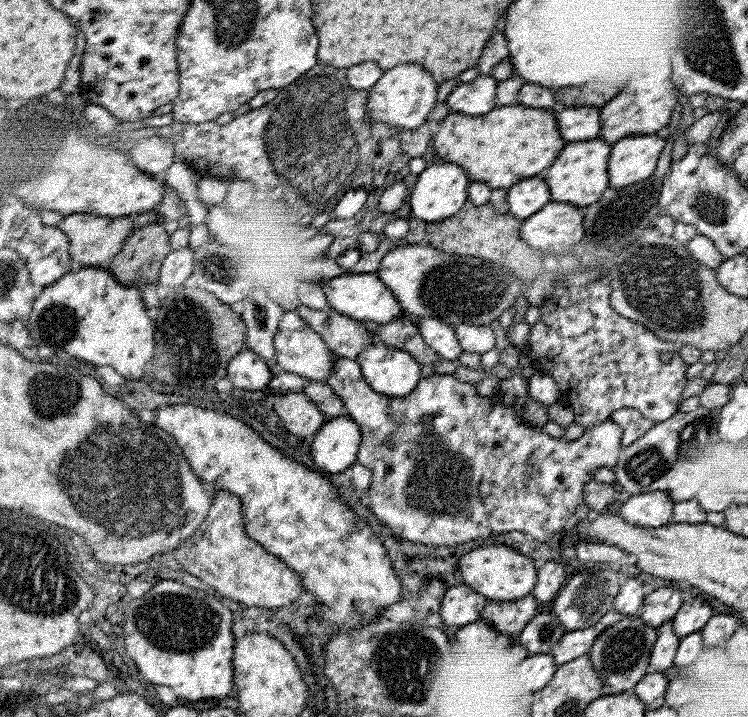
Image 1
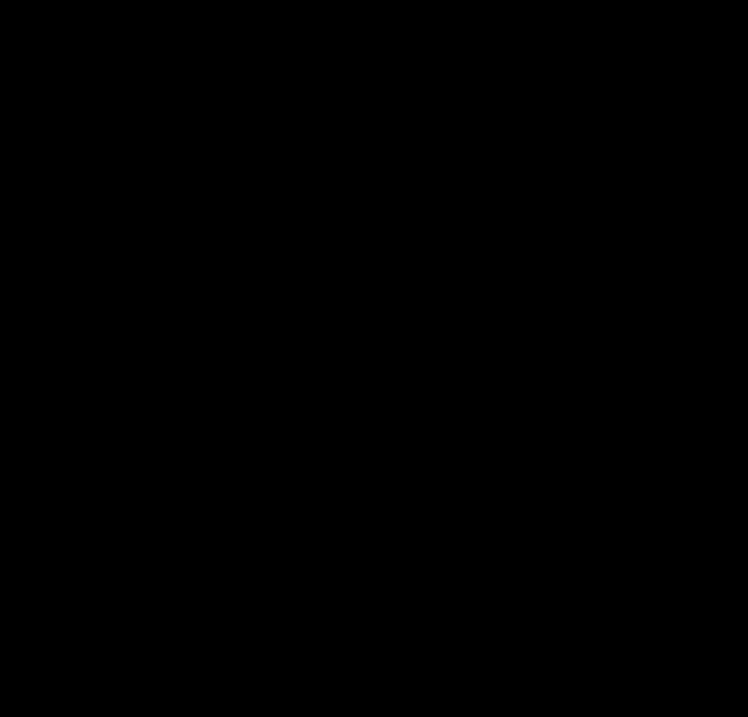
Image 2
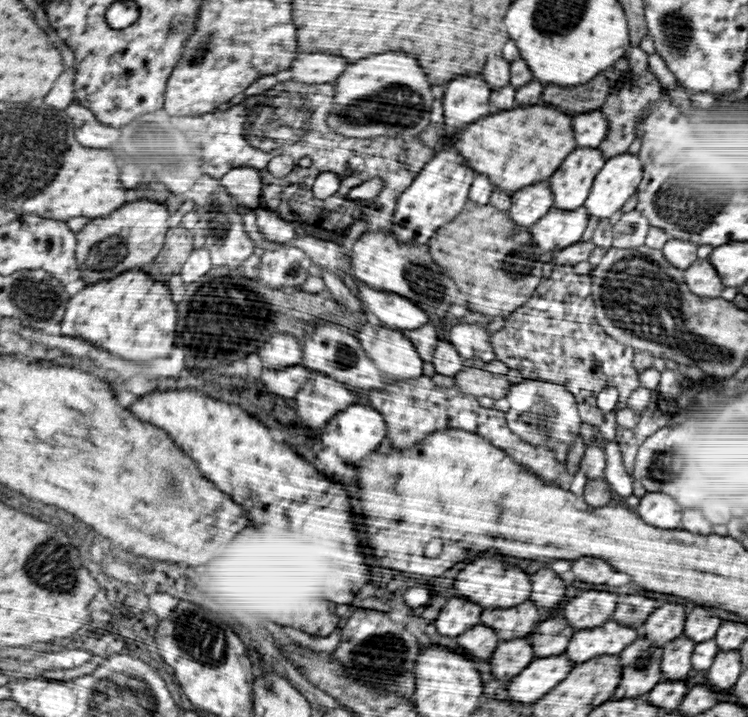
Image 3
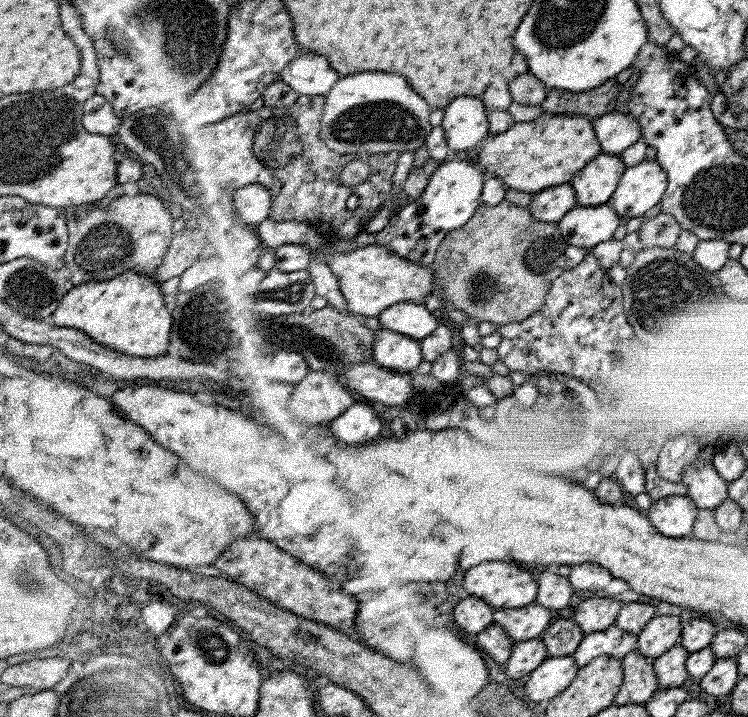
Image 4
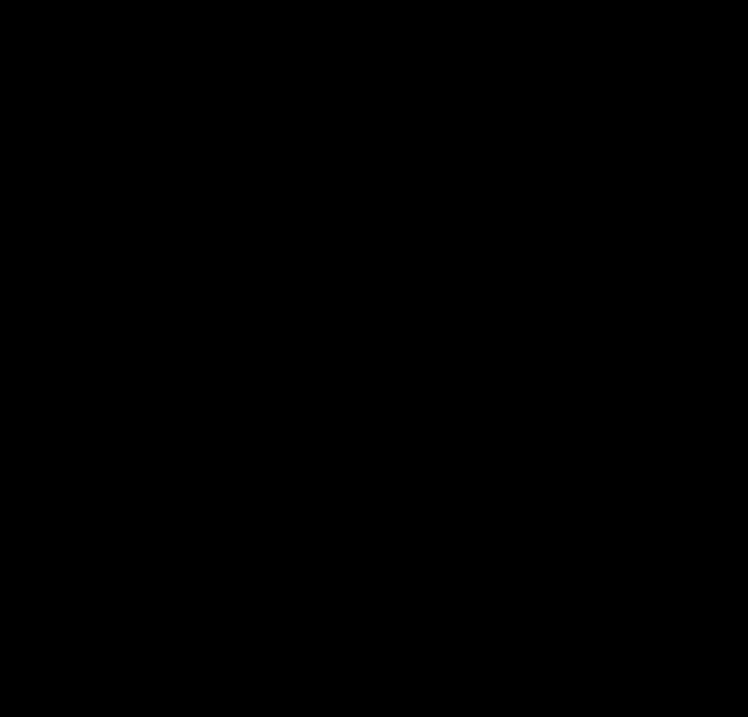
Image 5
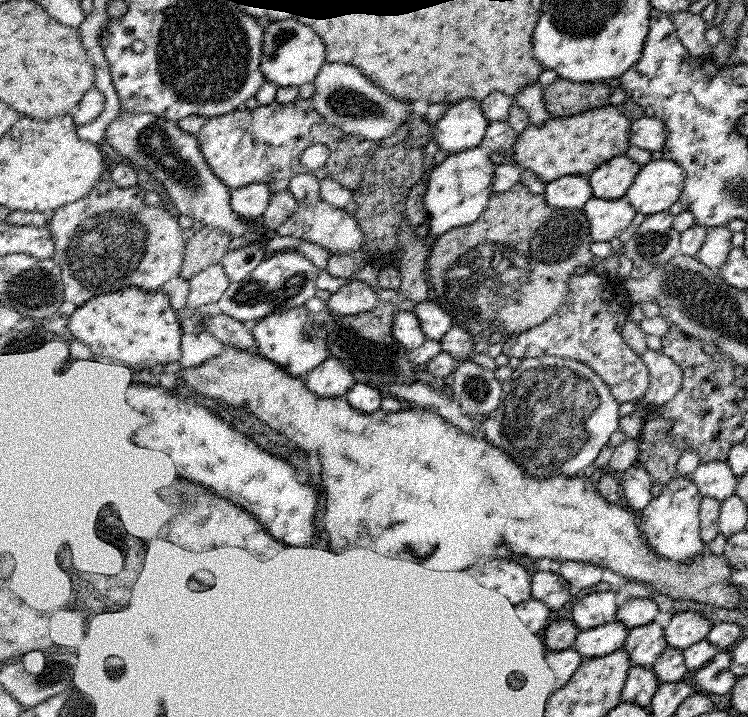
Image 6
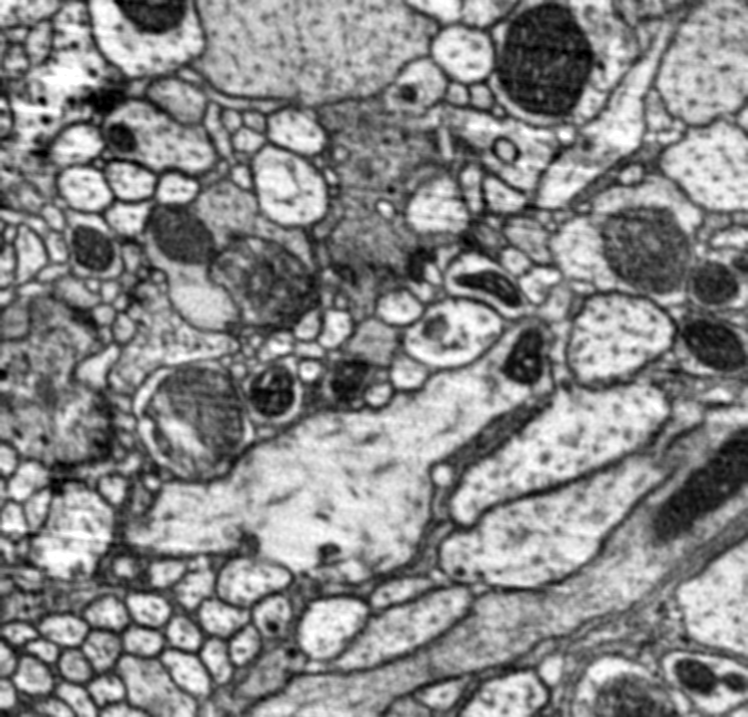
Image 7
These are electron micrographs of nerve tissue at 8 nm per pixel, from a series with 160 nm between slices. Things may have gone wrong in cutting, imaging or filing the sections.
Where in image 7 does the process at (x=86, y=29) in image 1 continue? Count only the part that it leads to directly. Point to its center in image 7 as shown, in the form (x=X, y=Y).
(x=559, y=56)

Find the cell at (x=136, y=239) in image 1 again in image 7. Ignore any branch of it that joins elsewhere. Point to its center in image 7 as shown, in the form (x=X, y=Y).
(x=525, y=233)

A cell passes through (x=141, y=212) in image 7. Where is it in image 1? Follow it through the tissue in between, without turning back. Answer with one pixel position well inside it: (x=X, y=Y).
(x=555, y=231)

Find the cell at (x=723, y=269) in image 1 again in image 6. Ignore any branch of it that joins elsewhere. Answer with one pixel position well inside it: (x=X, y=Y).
(x=738, y=272)

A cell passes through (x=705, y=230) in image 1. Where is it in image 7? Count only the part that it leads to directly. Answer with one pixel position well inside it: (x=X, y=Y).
(x=64, y=90)

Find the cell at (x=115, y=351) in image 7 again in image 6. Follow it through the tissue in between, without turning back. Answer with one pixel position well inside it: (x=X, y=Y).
(x=665, y=378)

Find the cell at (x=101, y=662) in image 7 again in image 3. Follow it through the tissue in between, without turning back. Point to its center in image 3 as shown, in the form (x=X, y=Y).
(x=665, y=624)

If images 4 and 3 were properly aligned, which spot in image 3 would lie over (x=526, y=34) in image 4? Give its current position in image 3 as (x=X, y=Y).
(x=523, y=21)

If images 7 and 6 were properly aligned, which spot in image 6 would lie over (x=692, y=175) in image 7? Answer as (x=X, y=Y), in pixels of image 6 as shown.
(x=55, y=175)

